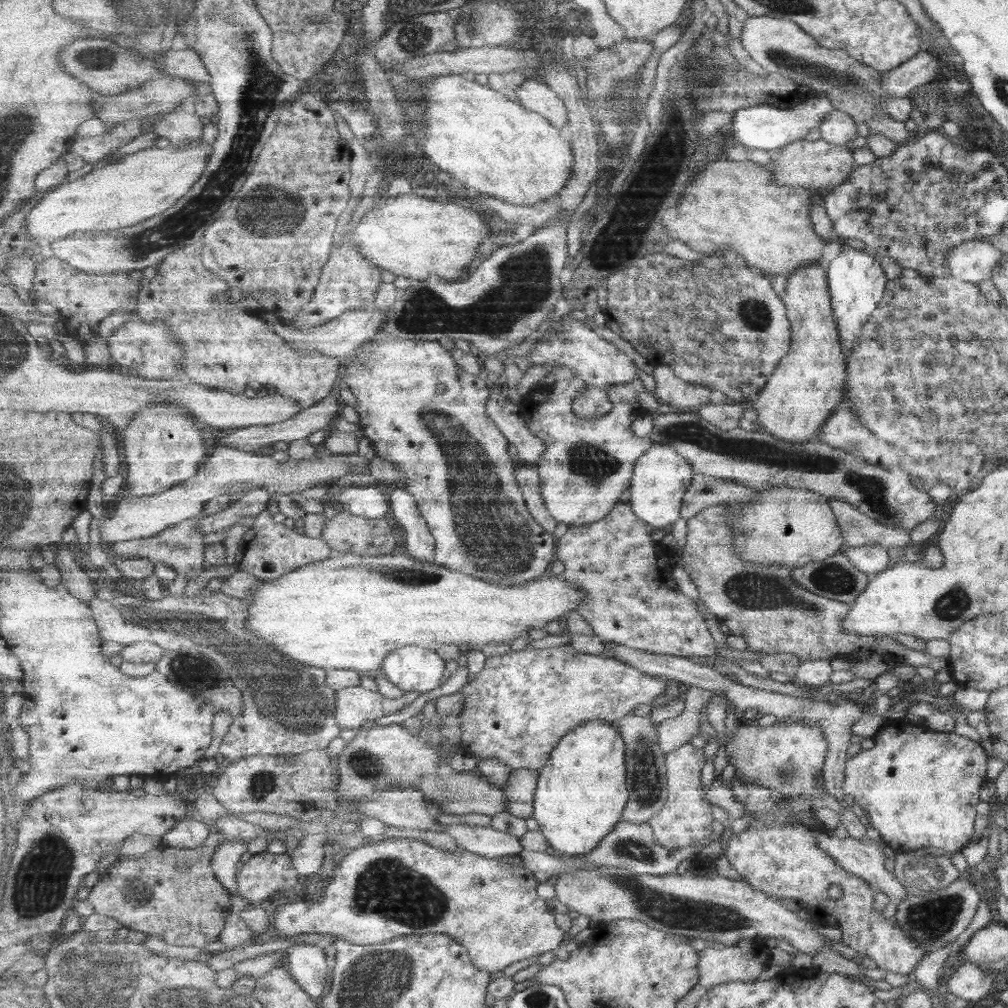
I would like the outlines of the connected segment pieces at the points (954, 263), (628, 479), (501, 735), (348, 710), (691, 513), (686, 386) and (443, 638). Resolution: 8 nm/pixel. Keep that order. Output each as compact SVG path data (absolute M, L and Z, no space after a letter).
M978 240L966 241L951 250L944 266L948 270L948 277L976 285L980 281L992 279L992 271L998 267L1004 255L992 244Z
M580 377L550 382L539 388L532 395L523 397L521 415L527 420L527 425L536 436L542 437L547 444L547 451L538 467L542 477L542 490L549 509L560 523L570 527L584 526L597 523L605 519L620 503L622 494L632 488L632 478L635 477L637 462L653 447L655 443L649 436L638 437L634 432L636 422L636 406L630 402L638 402L638 418L644 416L648 410L638 400L638 394L646 391L641 379L631 383L614 385L609 393L614 401L615 409L608 415L598 419L583 419L574 410L575 399L582 396L589 389L589 384Z
M572 643L545 649L526 647L486 660L484 669L461 690L466 698L464 713L460 716L464 752L478 759L478 764L498 758L513 769L541 770L550 763L554 750L570 732L594 720L610 723L636 712L640 704L652 704L668 690L664 678L658 678L612 656L586 654Z
M364 686L343 689L338 692L336 718L344 730L364 728L367 721L384 719L400 712L418 700L424 693L408 692L405 699L390 699L379 691L368 690Z
M697 474L692 487L685 496L685 507L682 508L682 518L689 520L697 517L702 509L716 505L731 504L741 506L751 502L755 491L732 480L714 478L712 475Z
M669 364L655 369L657 389L654 393L660 403L668 404L678 411L696 411L709 404L711 391L707 386L684 380Z
M338 552L330 560L306 564L278 580L264 580L253 590L250 600L253 602L249 609L250 630L276 646L282 654L326 670L350 669L365 674L371 670L380 672L392 652L410 645L436 651L444 644L456 644L464 652L482 650L492 642L512 645L518 638L528 636L528 630L545 629L546 624L579 611L587 600L587 592L551 570L535 581L506 586L401 554L362 556L355 552Z

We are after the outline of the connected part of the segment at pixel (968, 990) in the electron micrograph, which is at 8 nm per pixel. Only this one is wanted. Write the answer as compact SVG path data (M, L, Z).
M966 960L958 970L950 976L947 991L967 1001L978 1002L992 991L997 977L984 974L979 966Z

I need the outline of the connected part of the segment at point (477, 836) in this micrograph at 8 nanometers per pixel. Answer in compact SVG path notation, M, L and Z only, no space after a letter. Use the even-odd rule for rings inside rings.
M460 824L447 826L445 832L450 834L459 846L463 846L480 856L490 858L520 855L525 850L522 837L510 832L500 832L496 828L486 826L468 826Z

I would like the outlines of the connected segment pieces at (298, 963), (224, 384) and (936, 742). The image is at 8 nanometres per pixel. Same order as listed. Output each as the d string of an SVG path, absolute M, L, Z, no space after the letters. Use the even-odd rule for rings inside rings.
M299 944L287 952L286 966L292 975L317 1002L322 1002L328 988L326 978L330 976L330 969L333 967L324 949L312 944Z
M202 239L168 256L159 266L155 279L143 286L137 308L141 319L149 322L163 320L173 334L178 336L178 341L184 343L187 357L183 362L185 372L182 374L188 374L198 384L237 395L244 394L248 390L248 384L255 380L262 385L274 387L281 395L295 398L300 406L314 406L340 388L339 359L319 351L304 352L302 349L294 349L281 333L276 332L265 320L258 317L258 314L252 311L244 312L244 309L234 304L236 301L232 296L226 296L226 292L232 294L230 283L206 267L203 260L205 245L206 240ZM218 298L225 298L222 301L224 304L216 304L214 300Z
M896 717L889 718L873 738L874 748L846 758L843 789L854 804L862 806L872 828L880 833L880 840L896 853L933 846L942 848L948 855L960 852L974 835L979 792L987 781L987 755L981 744L954 731L935 731L924 724L906 723Z

